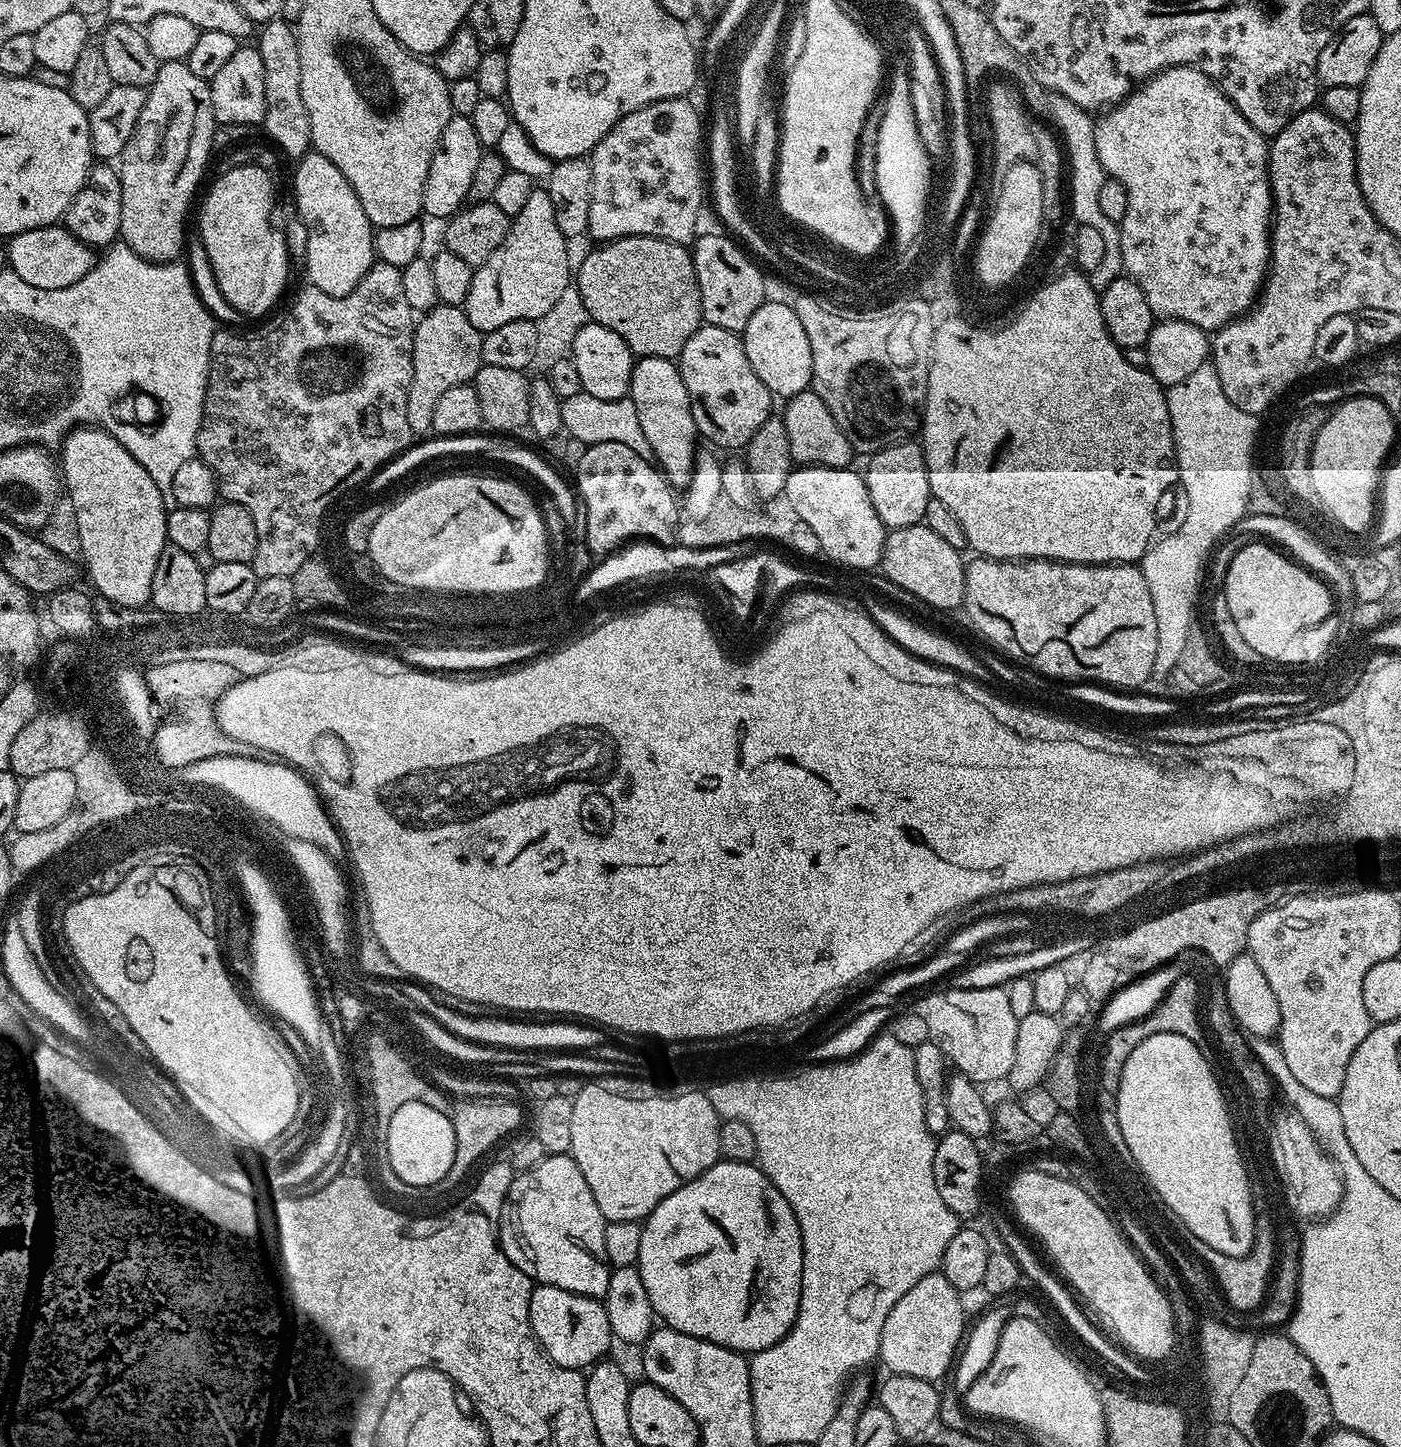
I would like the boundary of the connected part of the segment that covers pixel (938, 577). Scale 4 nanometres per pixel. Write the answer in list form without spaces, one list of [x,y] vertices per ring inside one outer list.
[[[923,522],[905,528],[891,529],[885,535],[884,549],[880,559],[879,571],[884,571],[884,576],[892,584],[897,584],[904,592],[917,596],[924,604],[932,608],[956,608],[959,609],[964,603],[964,570],[966,567],[965,557],[954,546],[950,546],[939,535],[934,534]]]

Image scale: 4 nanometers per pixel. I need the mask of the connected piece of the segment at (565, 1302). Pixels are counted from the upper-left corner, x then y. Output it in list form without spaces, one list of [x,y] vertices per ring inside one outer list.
[[[549,1284],[532,1289],[530,1326],[537,1344],[558,1368],[591,1369],[609,1355],[608,1347],[614,1344],[610,1318],[606,1318],[606,1310],[597,1297],[574,1294]]]

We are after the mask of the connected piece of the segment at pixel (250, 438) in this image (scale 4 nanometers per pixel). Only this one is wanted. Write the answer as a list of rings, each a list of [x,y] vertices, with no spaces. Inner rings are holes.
[[[373,263],[372,269],[358,282],[358,286],[354,286],[354,290],[350,290],[350,294],[345,296],[331,296],[317,288],[304,286],[293,298],[292,305],[284,317],[273,315],[257,323],[260,324],[257,328],[248,328],[245,332],[235,332],[237,329],[232,326],[217,327],[210,342],[204,413],[200,419],[195,455],[213,472],[217,493],[227,503],[250,510],[250,518],[254,518],[254,530],[258,530],[258,550],[251,565],[259,578],[282,578],[294,574],[296,566],[311,552],[312,545],[316,543],[317,519],[329,497],[343,485],[371,477],[385,463],[397,459],[401,455],[399,452],[407,453],[413,443],[414,433],[406,419],[406,398],[414,374],[414,313],[410,302],[406,302],[400,269],[398,266]]]

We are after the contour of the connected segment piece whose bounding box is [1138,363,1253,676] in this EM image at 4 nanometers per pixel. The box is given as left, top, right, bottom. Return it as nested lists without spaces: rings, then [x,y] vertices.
[[[1211,363],[1198,366],[1198,370],[1190,374],[1190,378],[1171,385],[1166,395],[1172,423],[1178,484],[1179,487],[1184,487],[1188,509],[1184,512],[1184,521],[1165,540],[1157,539],[1138,564],[1146,578],[1146,586],[1150,586],[1150,602],[1154,602],[1154,618],[1158,621],[1158,654],[1154,654],[1154,666],[1158,676],[1162,676],[1172,666],[1184,646],[1192,595],[1204,553],[1212,550],[1239,524],[1236,516],[1240,515],[1244,508],[1245,493],[1248,492],[1248,453],[1253,432],[1253,422],[1249,420],[1252,413],[1238,410],[1238,406],[1234,406],[1234,402],[1230,402],[1230,398],[1222,394],[1222,382],[1218,382],[1218,374],[1212,369]]]

